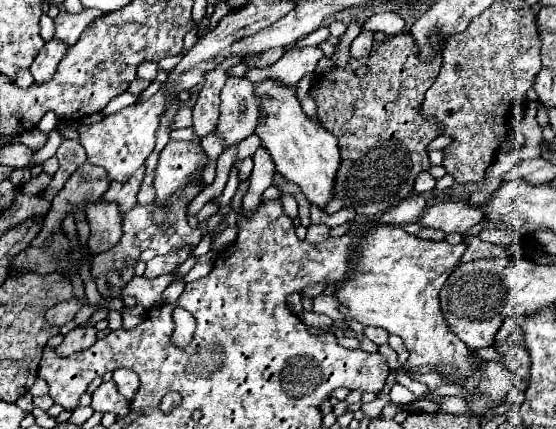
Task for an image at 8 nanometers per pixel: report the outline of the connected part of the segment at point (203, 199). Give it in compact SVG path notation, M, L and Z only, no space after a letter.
M234 144L230 148L226 149L218 158L217 168L216 168L216 177L212 185L208 188L204 188L188 206L188 214L198 214L198 210L208 202L212 200L214 196L222 194L226 183L228 181L228 174L236 161L238 144Z

